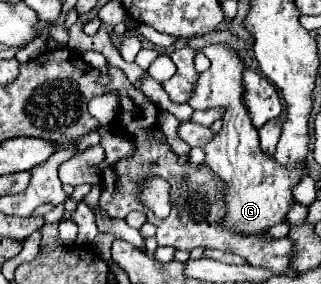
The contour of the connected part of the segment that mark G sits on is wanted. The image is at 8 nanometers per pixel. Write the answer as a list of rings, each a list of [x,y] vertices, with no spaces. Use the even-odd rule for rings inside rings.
[[[220,42],[210,44],[202,50],[212,66],[200,74],[200,80],[190,98],[194,110],[222,108],[222,132],[216,140],[204,146],[205,163],[222,178],[226,216],[224,226],[242,236],[258,236],[276,224],[286,222],[288,210],[294,206],[294,186],[300,182],[304,170],[284,170],[270,156],[260,150],[258,132],[250,120],[248,108],[244,104],[244,62],[238,52]]]

